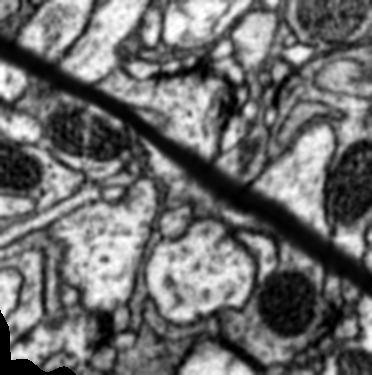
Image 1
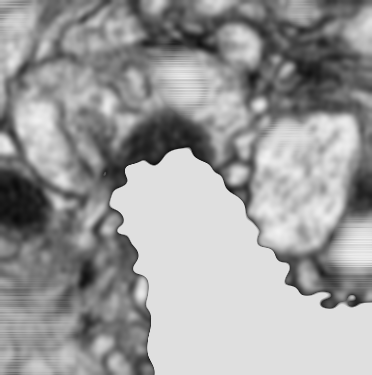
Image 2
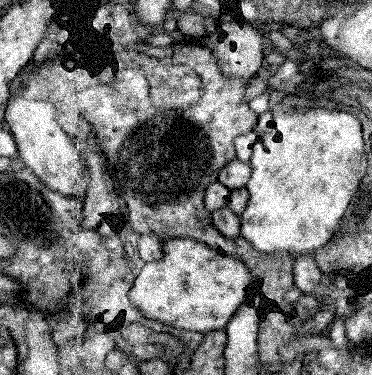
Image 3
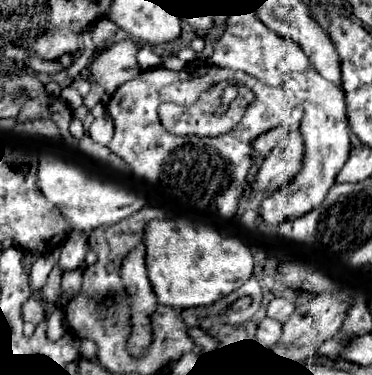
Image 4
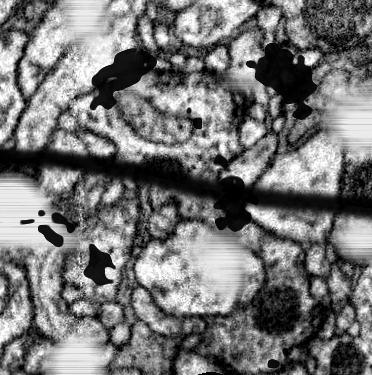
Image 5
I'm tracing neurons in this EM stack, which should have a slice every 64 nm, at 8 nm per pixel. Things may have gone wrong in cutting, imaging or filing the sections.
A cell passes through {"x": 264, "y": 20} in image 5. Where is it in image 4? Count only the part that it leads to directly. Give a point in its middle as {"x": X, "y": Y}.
{"x": 88, "y": 49}

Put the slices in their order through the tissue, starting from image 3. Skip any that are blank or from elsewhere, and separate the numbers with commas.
3, 2, 4, 5, 1

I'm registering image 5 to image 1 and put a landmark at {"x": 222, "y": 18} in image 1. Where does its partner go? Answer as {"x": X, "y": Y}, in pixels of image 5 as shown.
{"x": 225, "y": 27}

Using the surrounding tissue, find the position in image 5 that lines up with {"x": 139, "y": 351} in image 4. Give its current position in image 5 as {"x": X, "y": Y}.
{"x": 243, "y": 357}

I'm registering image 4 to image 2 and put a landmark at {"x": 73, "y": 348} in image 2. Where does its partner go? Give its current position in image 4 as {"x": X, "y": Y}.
{"x": 314, "y": 313}

